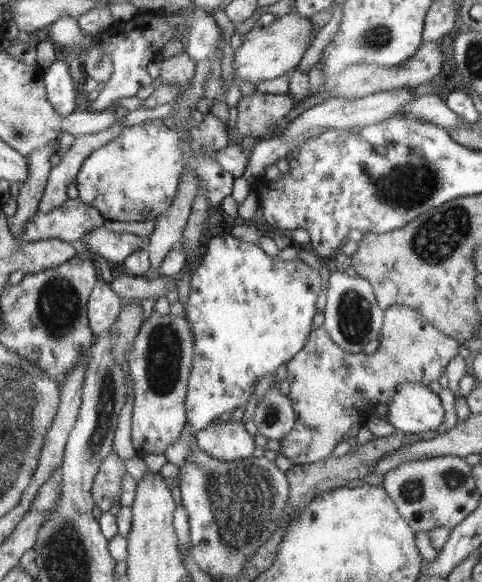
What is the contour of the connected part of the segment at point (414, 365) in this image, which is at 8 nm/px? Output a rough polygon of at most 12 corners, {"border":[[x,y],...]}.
{"border":[[410,307],[374,354],[323,326],[287,362],[295,465],[324,461],[404,382],[428,386],[460,343]]}

